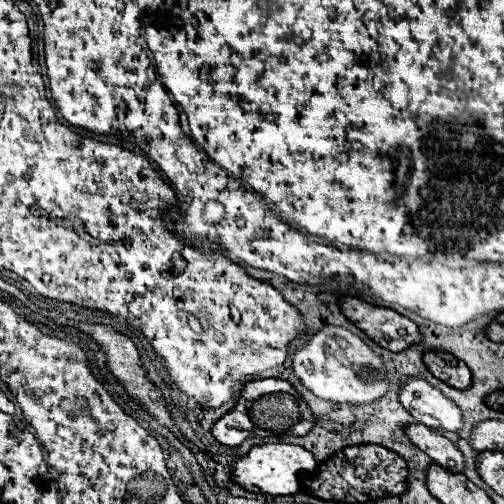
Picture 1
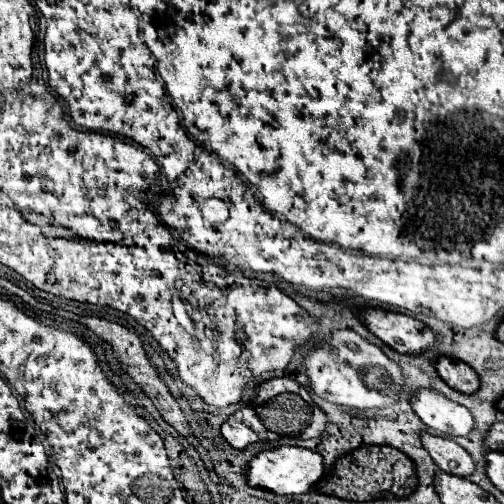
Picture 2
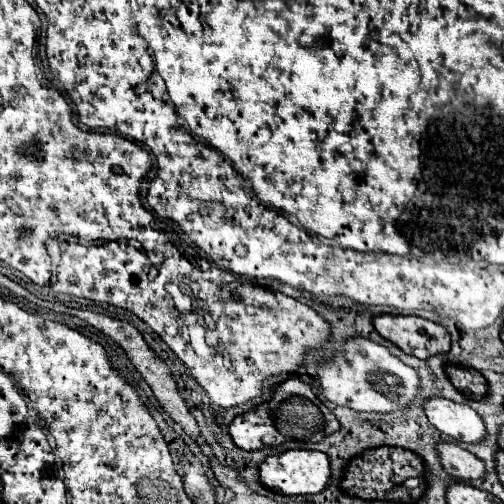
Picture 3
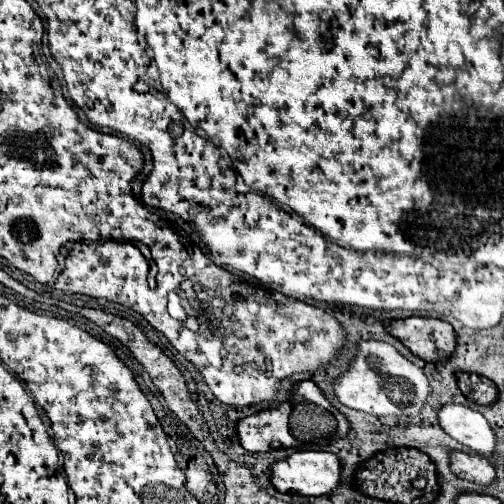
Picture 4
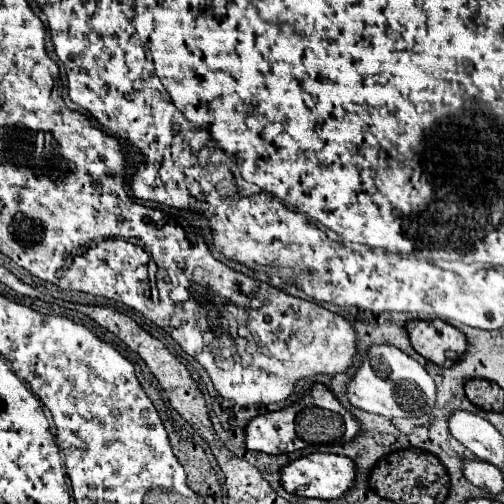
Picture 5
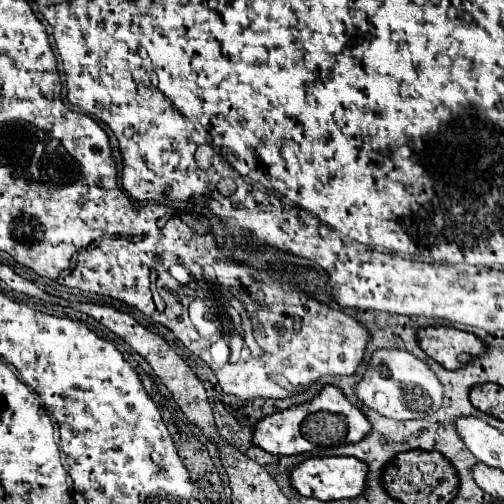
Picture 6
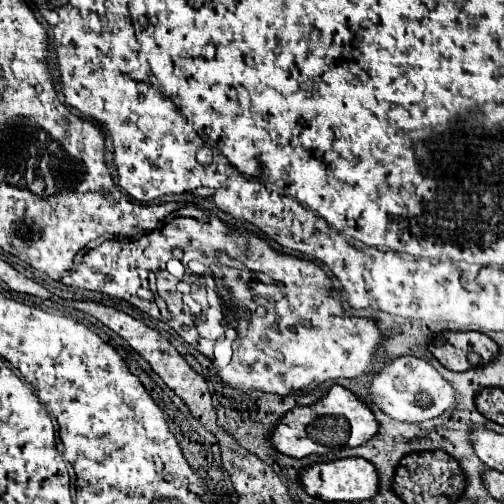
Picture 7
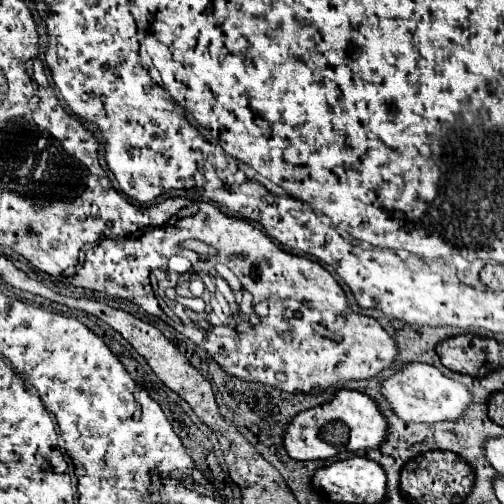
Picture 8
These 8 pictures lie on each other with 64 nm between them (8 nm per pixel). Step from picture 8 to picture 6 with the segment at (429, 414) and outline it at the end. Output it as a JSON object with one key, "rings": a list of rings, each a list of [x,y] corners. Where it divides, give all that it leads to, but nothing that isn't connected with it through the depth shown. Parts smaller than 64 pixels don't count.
{"rings":[[[382,348],[372,354],[364,376],[356,384],[356,396],[366,408],[386,418],[414,420],[424,418],[430,412],[436,412],[436,408],[440,408],[442,388],[440,380],[436,380],[434,372],[422,360],[418,360],[406,350]]]}

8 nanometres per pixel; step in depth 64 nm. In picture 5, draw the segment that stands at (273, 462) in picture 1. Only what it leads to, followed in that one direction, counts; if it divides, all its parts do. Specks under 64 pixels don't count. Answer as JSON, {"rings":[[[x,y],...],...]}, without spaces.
{"rings":[[[314,452],[306,454],[280,470],[280,484],[286,492],[306,496],[306,498],[320,498],[320,500],[334,500],[340,498],[348,488],[354,484],[354,464],[346,456]]]}

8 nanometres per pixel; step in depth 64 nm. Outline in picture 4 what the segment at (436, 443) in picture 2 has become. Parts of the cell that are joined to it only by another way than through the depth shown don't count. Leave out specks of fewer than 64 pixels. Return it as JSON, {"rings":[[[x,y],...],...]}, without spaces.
{"rings":[[[450,452],[450,470],[468,482],[476,484],[492,484],[494,480],[494,468],[488,462],[488,458],[478,454],[466,454],[466,452]]]}

